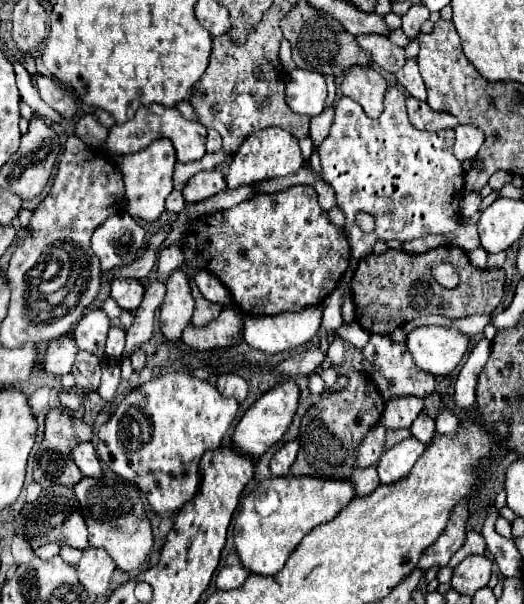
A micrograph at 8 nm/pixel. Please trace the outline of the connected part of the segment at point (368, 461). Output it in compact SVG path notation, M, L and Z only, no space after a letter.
M378 424L372 432L368 432L368 436L364 438L364 442L358 448L358 466L360 468L370 468L380 462L380 458L386 452L384 436L386 436L386 428L382 424Z

